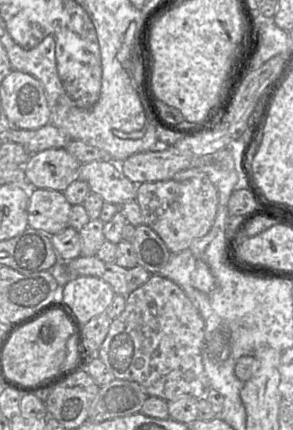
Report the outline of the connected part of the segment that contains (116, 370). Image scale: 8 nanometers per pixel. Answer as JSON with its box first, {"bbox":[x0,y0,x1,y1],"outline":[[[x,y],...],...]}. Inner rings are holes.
{"bbox":[97,274,210,401],"outline":[[[151,274],[149,280],[134,290],[126,299],[124,311],[110,325],[108,334],[97,355],[115,379],[134,381],[142,386],[148,396],[173,401],[181,395],[205,397],[210,383],[202,361],[205,321],[180,286],[159,275]]]}

